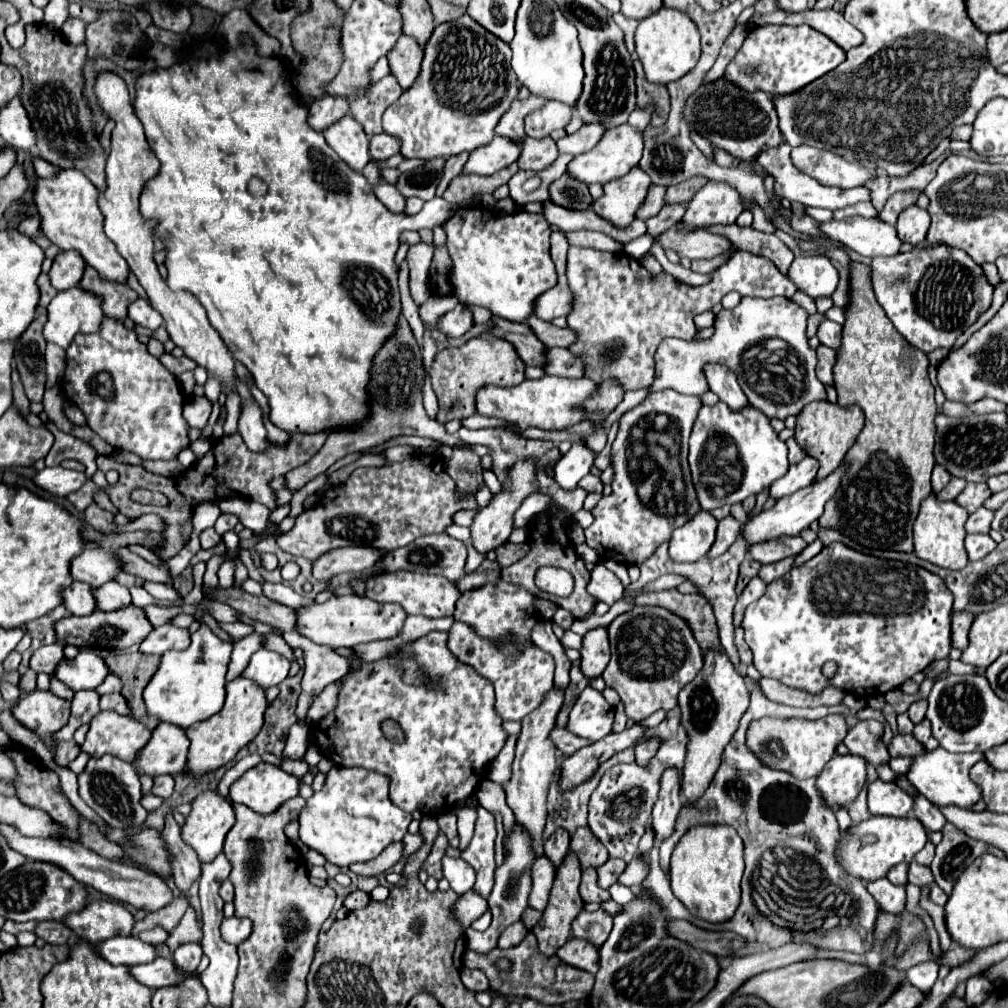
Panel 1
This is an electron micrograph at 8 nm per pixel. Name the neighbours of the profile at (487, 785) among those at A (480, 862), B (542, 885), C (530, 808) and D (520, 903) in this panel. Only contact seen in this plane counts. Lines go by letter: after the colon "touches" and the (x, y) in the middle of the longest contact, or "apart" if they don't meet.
A: touches (485, 807)
B: apart
C: touches (508, 805)
D: touches (511, 829)

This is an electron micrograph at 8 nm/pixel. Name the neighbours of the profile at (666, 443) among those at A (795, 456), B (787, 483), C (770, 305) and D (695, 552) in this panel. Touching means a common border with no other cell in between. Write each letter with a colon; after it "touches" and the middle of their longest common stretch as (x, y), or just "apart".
A: apart
B: apart
C: touches (675, 391)
D: touches (681, 525)

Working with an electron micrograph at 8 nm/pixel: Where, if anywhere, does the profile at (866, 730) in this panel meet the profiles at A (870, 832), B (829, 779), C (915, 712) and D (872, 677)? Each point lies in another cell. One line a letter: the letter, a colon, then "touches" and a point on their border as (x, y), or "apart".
A: apart
B: touches (860, 755)
C: apart
D: apart

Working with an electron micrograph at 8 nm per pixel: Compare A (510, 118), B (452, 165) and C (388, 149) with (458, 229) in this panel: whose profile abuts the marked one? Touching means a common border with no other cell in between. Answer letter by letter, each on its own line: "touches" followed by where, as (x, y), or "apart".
A: apart
B: apart
C: apart

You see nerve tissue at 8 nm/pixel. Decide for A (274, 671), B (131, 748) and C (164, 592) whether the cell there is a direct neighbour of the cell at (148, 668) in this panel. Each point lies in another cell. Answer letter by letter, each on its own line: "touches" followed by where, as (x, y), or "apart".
A: apart
B: touches (141, 722)
C: apart

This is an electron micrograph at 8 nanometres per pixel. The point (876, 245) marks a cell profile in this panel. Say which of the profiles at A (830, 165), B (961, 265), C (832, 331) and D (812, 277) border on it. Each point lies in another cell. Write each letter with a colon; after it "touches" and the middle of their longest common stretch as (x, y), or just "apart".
A: apart
B: touches (886, 256)
C: apart
D: apart

